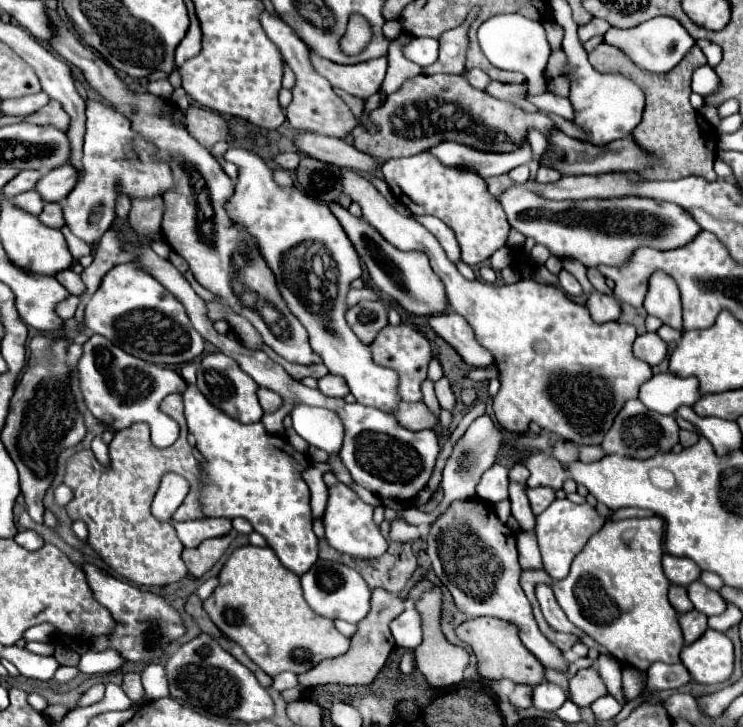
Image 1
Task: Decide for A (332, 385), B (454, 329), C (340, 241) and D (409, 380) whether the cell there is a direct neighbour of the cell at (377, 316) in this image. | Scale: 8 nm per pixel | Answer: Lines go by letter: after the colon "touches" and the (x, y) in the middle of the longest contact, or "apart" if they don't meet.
A: apart
B: apart
C: touches (353, 330)
D: touches (377, 334)

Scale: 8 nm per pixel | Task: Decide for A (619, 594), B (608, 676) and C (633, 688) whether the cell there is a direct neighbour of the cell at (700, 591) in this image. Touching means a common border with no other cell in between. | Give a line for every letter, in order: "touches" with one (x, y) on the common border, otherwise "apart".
A: apart
B: apart
C: apart

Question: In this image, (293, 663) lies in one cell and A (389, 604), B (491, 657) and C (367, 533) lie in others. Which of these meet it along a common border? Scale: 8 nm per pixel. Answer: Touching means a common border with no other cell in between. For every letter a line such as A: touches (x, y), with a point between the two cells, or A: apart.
A: touches (328, 657)
B: apart
C: apart

